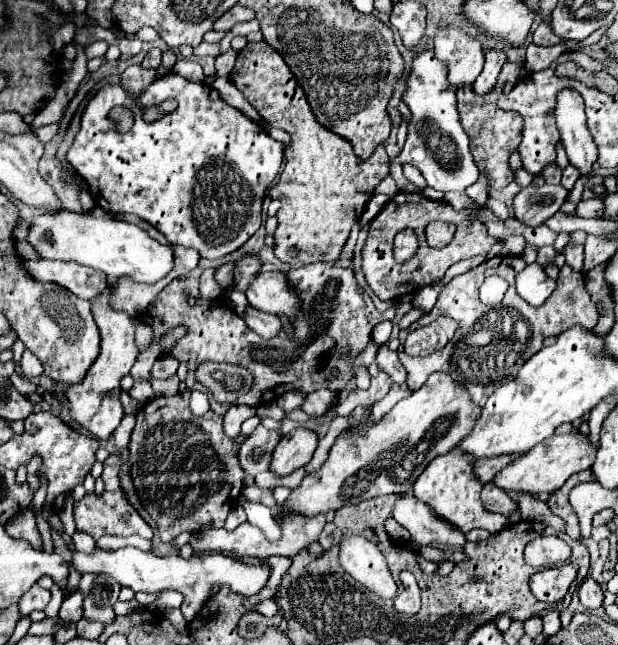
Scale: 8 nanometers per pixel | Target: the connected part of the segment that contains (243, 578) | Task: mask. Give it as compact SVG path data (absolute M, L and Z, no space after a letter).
M95 548L95 552L91 556L73 552L73 568L79 570L81 574L85 574L85 572L109 574L109 576L117 578L123 586L131 586L135 592L177 590L185 596L181 612L187 620L193 620L195 614L203 608L211 586L227 584L235 592L239 592L243 596L251 596L251 594L257 594L265 586L267 576L269 576L269 570L265 566L247 566L233 558L225 558L221 554L213 554L213 556L205 556L205 558L193 556L191 560L183 560L179 554L159 558L153 552L143 552L137 548L121 548L117 552L105 552L105 550Z

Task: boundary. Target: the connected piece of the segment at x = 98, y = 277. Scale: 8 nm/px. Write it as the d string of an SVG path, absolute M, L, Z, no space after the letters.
M23 260L21 266L37 282L59 284L85 300L93 300L103 292L103 286L107 286L107 276L103 276L103 272L79 264L63 264L59 260Z

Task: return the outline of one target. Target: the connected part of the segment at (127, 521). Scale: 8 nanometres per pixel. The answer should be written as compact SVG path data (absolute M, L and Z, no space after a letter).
M109 456L105 460L105 470L103 470L103 482L105 482L105 494L101 498L97 498L95 494L87 494L83 500L77 502L77 506L73 508L73 518L75 518L75 526L77 532L85 532L89 536L93 536L95 540L105 536L105 534L117 534L117 536L131 536L131 534L139 534L143 538L153 538L153 530L151 526L135 512L135 508L127 502L125 494L119 488L119 468L121 468L121 460L119 456Z

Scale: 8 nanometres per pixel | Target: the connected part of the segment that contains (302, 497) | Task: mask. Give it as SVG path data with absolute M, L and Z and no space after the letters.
M435 372L417 392L413 392L409 398L401 400L379 424L361 424L355 430L345 430L337 442L333 444L327 462L319 472L307 474L303 478L303 484L293 490L289 500L283 504L285 510L299 512L303 516L317 516L327 514L327 510L339 510L343 504L357 504L367 498L375 498L381 494L403 494L409 492L411 484L419 478L419 474L429 466L429 462L441 454L447 454L449 448L455 448L465 432L471 430L471 422L479 418L481 408L471 400L469 392L453 380L449 374Z

